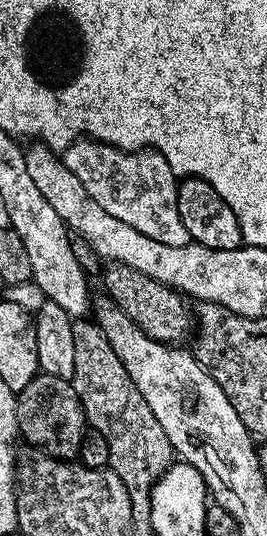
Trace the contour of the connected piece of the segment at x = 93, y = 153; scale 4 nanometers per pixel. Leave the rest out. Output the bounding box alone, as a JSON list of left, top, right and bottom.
[61,137,191,248]

